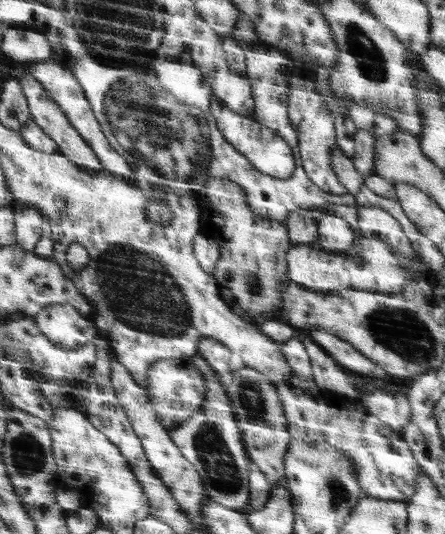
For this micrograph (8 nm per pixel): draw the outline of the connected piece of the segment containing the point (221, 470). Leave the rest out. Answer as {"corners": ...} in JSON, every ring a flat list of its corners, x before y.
{"corners":[[197,354,191,361,206,381,206,403,201,411,191,416,191,421,187,421,187,425,179,424,179,429,173,431,171,437,175,437,179,445,183,445,183,453,187,453,187,459,195,465,195,469,199,469,199,473,203,473,202,480,207,481,207,497,209,495,213,502,223,501,223,506,228,509,241,511,241,507,245,507,247,499,250,499,250,475,246,447,241,443,242,433,239,433,237,415,233,415,234,409,229,405,228,395,225,395,226,389,223,389,213,367]]}

